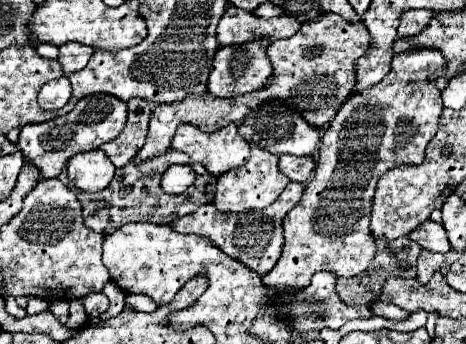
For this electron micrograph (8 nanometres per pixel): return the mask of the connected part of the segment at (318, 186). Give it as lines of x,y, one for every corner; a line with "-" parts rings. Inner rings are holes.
416,50
396,54
392,58
390,74
376,86
368,90
354,92
348,102
334,116
330,126
326,128
320,148
318,148
318,164
312,180
306,184
302,200
284,216
284,238
286,244
282,248
282,256
278,264
262,278
262,284
268,288
268,300
276,298
276,294
298,292
306,288
312,276
320,270
332,272
338,278
350,278
364,272
370,260
376,254
374,236
370,234
370,210
372,198
376,190
378,178
402,164
422,164
424,150
428,142
434,138
438,128
440,112
444,110
440,92
428,80
428,74
442,74
446,70
446,60
438,50

